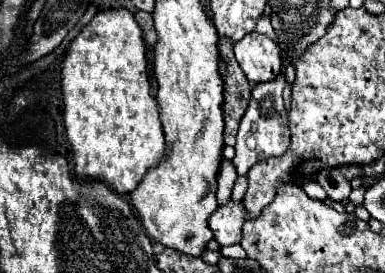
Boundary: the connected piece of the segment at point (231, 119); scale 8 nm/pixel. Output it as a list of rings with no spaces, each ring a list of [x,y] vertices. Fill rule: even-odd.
[[[230,37],[220,39],[218,49],[226,63],[226,73],[224,73],[224,121],[226,121],[224,141],[226,145],[236,143],[238,125],[250,101],[250,83],[244,77],[240,65],[236,65],[232,47],[234,47],[234,41]]]

